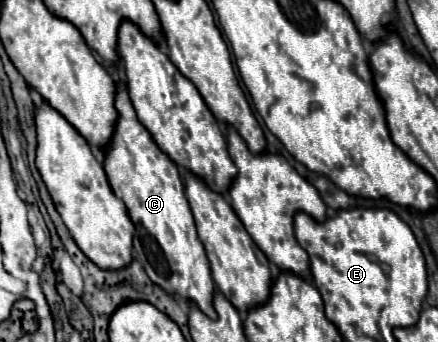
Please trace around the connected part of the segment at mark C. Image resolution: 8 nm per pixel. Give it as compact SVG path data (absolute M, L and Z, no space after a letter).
M116 82L114 100L118 120L114 124L114 134L104 146L104 170L112 192L124 202L128 216L134 224L134 256L144 266L150 280L162 286L166 292L178 292L184 300L194 300L202 312L216 318L212 306L214 280L210 276L208 258L202 242L198 240L194 218L184 194L184 184L180 180L180 168L164 154L150 132L142 126L136 110L130 102L126 82Z

